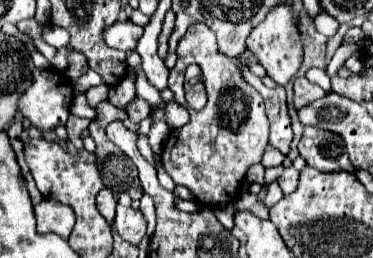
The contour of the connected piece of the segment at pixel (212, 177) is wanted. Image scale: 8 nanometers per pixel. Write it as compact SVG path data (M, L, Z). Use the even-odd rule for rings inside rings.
M203 22L187 30L179 42L177 56L177 66L169 72L169 90L173 92L173 100L189 110L191 120L183 128L171 132L171 138L167 138L161 152L161 160L173 182L189 188L201 204L209 208L223 206L237 198L247 168L261 162L265 146L269 144L269 120L263 98L241 78L239 72L239 64L245 64L245 60L255 62L255 58L251 58L247 50L235 58L219 54L215 32ZM189 64L201 68L201 78L195 82L203 82L207 90L207 104L203 110L193 110L183 96L183 72Z

